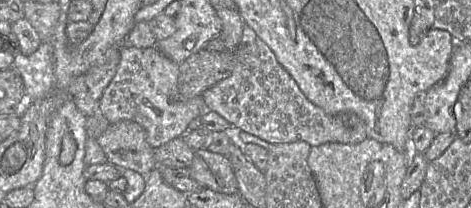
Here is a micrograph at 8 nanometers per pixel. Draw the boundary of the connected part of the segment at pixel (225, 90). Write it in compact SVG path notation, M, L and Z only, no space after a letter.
M244 24L241 41L233 51L235 66L232 74L202 94L207 110L218 113L233 128L271 144L305 141L311 147L332 142L357 144L368 138L364 121L354 112L329 115L309 101L269 46L247 24Z

